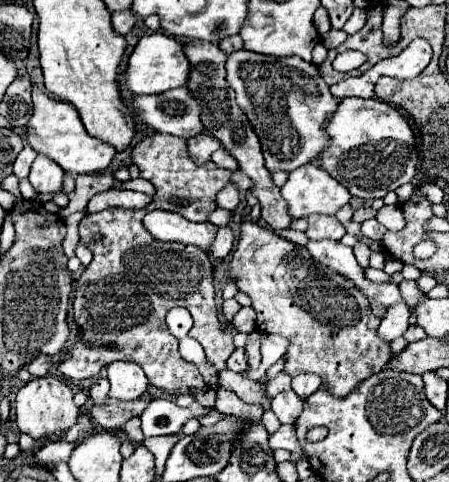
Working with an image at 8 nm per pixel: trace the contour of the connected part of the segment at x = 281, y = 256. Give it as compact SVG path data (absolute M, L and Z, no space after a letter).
M245 219L241 223L239 245L233 251L233 259L229 263L229 279L235 281L237 289L251 297L251 307L257 313L257 329L263 333L277 333L291 339L287 349L287 365L285 371L295 377L301 373L315 373L327 383L329 391L337 397L345 397L351 393L363 379L373 373L379 373L385 363L391 359L391 347L387 341L379 339L377 327L381 323L379 317L371 313L369 301L357 285L349 279L341 277L337 271L329 267L321 267L305 247L299 247L269 229Z

